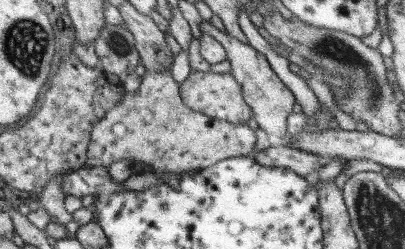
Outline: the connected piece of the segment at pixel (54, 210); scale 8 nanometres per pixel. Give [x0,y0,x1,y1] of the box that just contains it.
[36,168,73,224]

